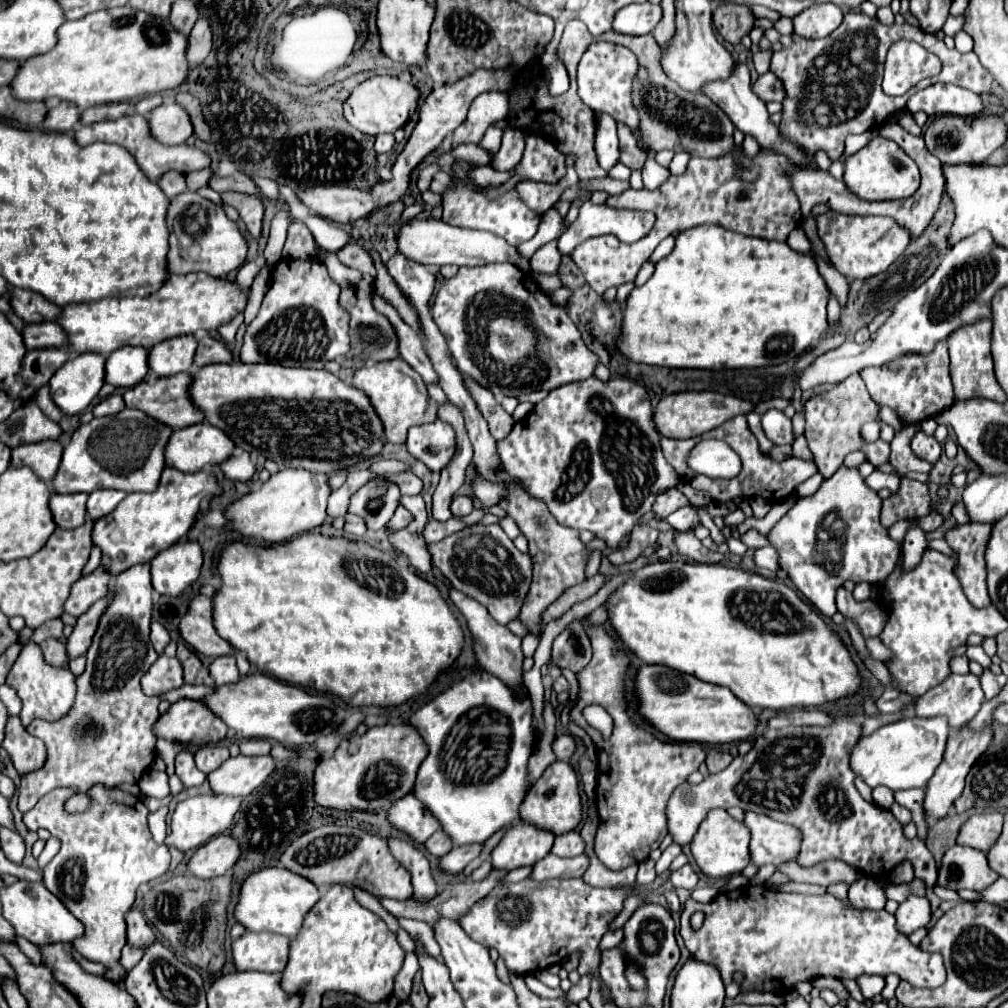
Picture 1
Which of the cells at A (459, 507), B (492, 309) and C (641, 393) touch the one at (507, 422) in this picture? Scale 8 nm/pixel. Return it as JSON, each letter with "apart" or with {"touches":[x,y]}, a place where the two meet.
{"A":"apart","B":{"touches":[484,387]},"C":{"touches":[508,433]}}

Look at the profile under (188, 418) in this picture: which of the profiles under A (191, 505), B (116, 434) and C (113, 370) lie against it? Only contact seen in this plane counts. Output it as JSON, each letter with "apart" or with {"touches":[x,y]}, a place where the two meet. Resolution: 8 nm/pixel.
{"A":"apart","B":{"touches":[151,416]},"C":{"touches":[139,381]}}

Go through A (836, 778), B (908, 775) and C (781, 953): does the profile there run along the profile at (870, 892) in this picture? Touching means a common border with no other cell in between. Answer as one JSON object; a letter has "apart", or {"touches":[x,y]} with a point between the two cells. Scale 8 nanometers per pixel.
{"A":{"touches":[873,877]},"B":"apart","C":{"touches":[863,908]}}

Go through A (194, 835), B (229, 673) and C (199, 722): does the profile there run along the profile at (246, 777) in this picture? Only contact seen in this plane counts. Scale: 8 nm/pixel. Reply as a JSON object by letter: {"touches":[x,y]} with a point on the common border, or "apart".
{"A":{"touches":[227,794]},"B":"apart","C":"apart"}

